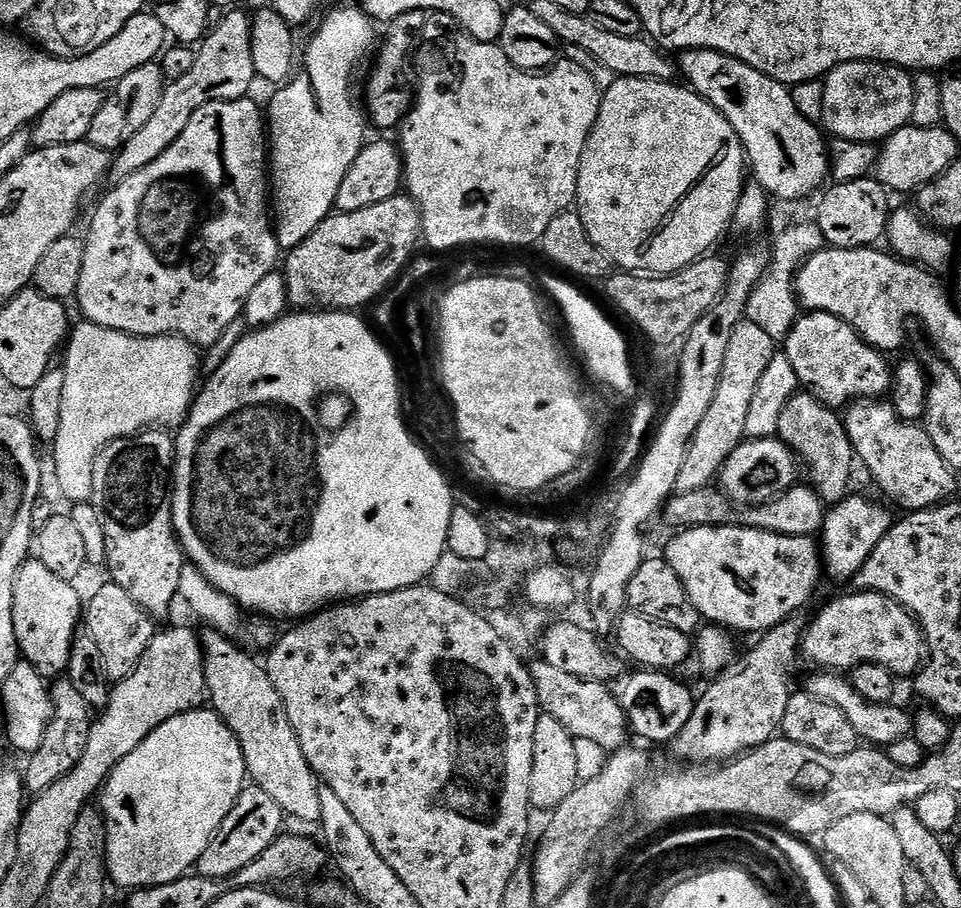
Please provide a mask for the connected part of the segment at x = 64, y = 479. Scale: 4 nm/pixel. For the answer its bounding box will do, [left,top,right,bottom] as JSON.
[52,322,202,504]

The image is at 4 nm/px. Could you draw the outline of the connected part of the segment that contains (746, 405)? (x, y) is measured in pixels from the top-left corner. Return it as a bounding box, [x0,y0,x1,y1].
[675,318,777,493]

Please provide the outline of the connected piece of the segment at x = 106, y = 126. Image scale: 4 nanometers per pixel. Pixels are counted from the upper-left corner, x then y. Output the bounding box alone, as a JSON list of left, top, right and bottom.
[88,63,165,154]

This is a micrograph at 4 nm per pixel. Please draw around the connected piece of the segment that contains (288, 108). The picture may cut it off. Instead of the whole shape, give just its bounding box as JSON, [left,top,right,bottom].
[266,6,377,249]

